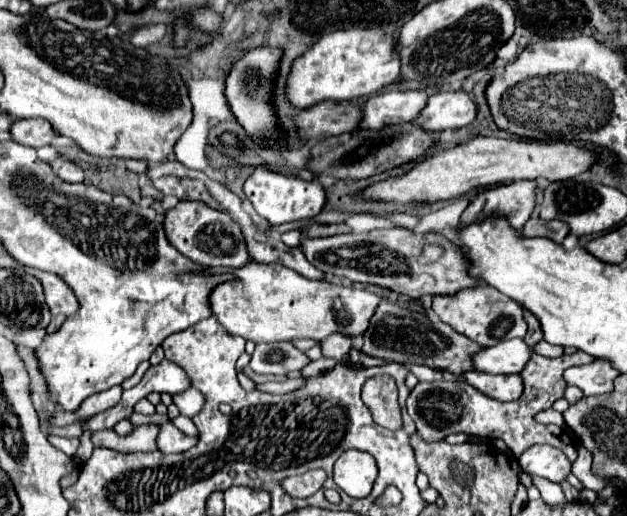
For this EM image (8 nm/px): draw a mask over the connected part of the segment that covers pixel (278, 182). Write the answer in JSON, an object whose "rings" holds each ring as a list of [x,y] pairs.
{"rings":[[[258,165],[254,169],[254,173],[246,179],[244,193],[250,199],[254,211],[260,217],[268,219],[270,225],[312,219],[326,205],[326,189],[322,187],[322,183],[316,177],[306,181],[302,177],[296,177],[296,175],[284,175],[284,173],[276,171],[272,165]]]}

